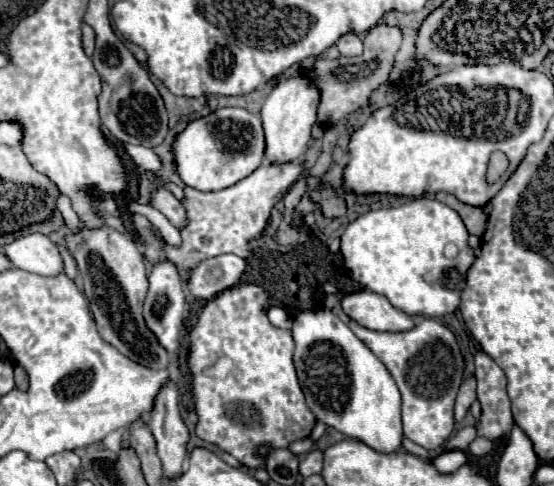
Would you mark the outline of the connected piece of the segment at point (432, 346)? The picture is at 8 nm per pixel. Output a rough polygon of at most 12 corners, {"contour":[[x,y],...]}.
{"contour":[[349,326],[397,382],[403,434],[427,450],[455,428],[465,368],[451,330]]}

